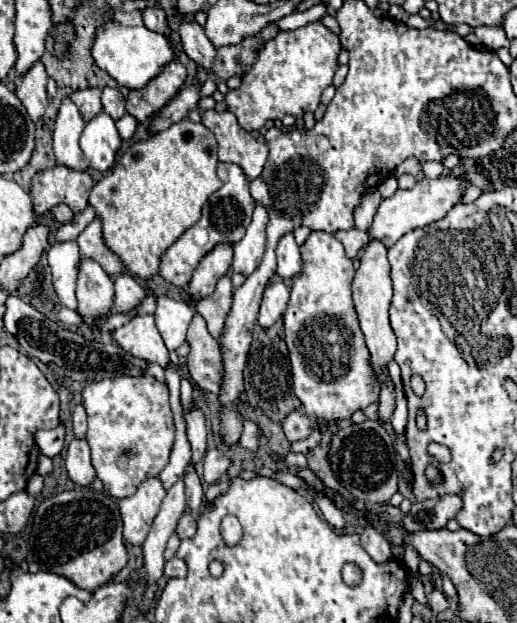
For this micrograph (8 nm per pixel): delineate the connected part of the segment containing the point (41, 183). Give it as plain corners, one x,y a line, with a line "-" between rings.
57,165
49,171
37,173
31,183
31,199
35,213
49,213
59,203
69,205
75,213
87,207
89,191
95,181
87,171
73,171
69,167

